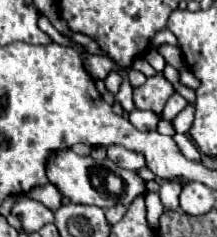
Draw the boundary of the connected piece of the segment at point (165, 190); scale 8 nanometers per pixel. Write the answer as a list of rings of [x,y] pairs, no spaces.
[[[169,180],[169,182],[161,184],[159,196],[161,196],[161,202],[167,210],[177,210],[179,208],[181,190],[183,190],[183,182],[179,182],[179,180]]]

